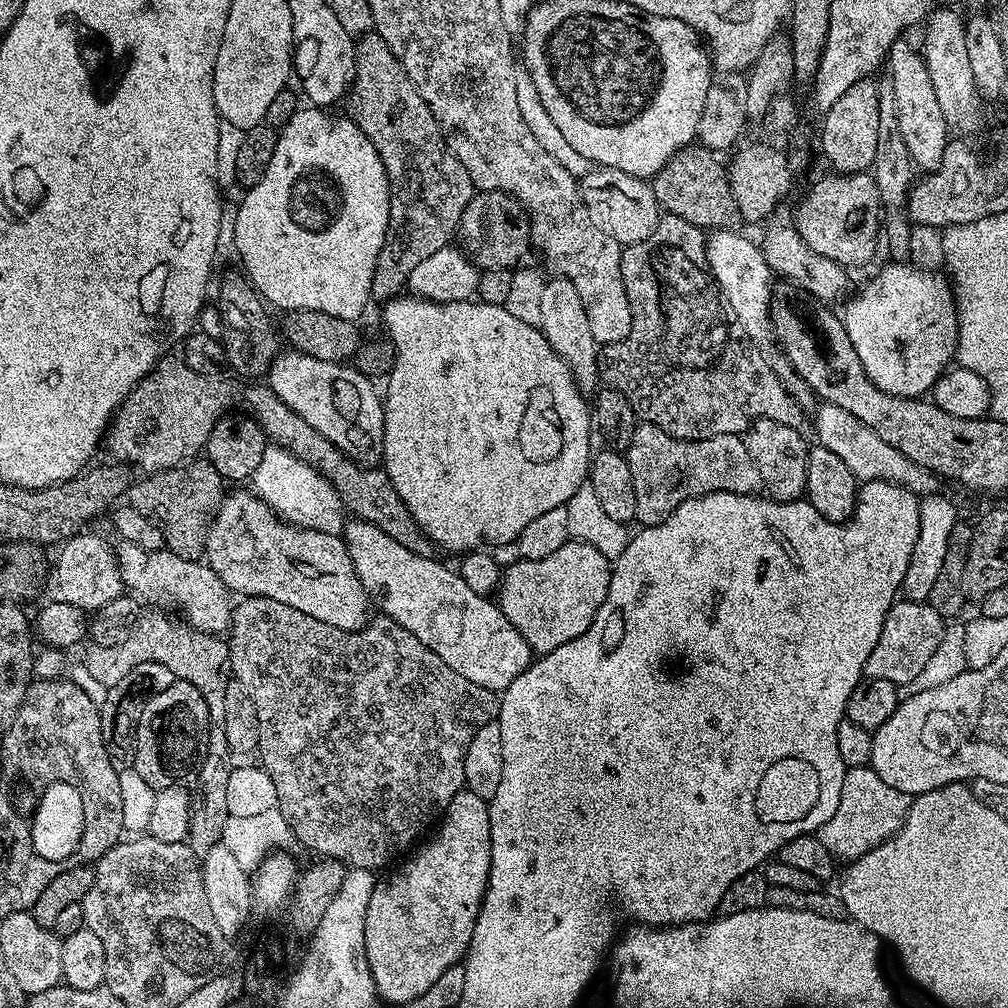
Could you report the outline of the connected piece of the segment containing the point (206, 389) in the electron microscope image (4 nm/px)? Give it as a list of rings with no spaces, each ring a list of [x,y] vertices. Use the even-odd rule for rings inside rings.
[[[165,358],[160,360],[146,375],[132,387],[132,392],[121,402],[112,417],[106,432],[106,448],[113,452],[119,463],[141,468],[141,473],[165,472],[167,468],[178,468],[189,460],[197,459],[205,451],[210,430],[223,416],[233,411],[240,400],[240,388],[232,380],[220,376],[198,374],[186,366],[183,358]]]

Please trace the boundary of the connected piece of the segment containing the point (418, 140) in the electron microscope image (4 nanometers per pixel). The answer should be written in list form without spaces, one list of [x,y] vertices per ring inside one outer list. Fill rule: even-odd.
[[[374,30],[363,33],[356,46],[356,78],[350,89],[351,100],[356,107],[355,119],[374,142],[382,158],[390,186],[388,232],[384,235],[382,250],[374,266],[371,295],[373,301],[387,302],[408,288],[410,273],[425,258],[430,258],[430,254],[449,247],[457,239],[462,210],[466,210],[466,202],[470,202],[474,194],[474,185],[470,174],[466,174],[466,166],[462,166],[462,162],[458,162],[456,155],[448,149],[430,106],[426,106],[422,94],[418,94],[402,62],[398,62],[390,46],[386,46],[386,42]]]

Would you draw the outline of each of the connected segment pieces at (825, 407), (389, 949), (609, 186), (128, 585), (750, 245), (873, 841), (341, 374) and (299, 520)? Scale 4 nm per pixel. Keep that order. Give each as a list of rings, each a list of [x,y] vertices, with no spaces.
[[[821,403],[819,407],[815,409],[815,412],[817,411],[815,439],[826,450],[838,454],[838,458],[842,458],[842,462],[846,462],[850,474],[854,474],[857,481],[890,482],[910,490],[917,497],[933,495],[939,489],[936,487],[942,484],[941,477],[933,476],[925,468],[918,466],[918,462],[910,462],[910,458],[906,458],[906,454],[902,454],[902,450],[894,450],[894,446],[890,446],[890,442],[886,442],[878,434],[874,434],[874,430],[870,430],[870,426],[858,422],[858,418],[854,418],[854,414],[850,414],[850,410],[842,410],[842,406],[826,403]]]
[[[467,790],[460,791],[443,813],[436,837],[425,848],[417,847],[411,853],[413,856],[401,868],[393,867],[385,880],[377,879],[373,883],[370,902],[366,906],[364,949],[376,996],[384,999],[386,1003],[406,1006],[411,1000],[418,998],[418,994],[426,994],[426,990],[430,990],[430,986],[434,986],[434,982],[438,982],[439,976],[450,966],[461,963],[467,957],[470,938],[474,934],[474,922],[478,918],[480,903],[483,902],[488,889],[488,806],[489,801],[478,798],[478,794]]]
[[[596,166],[579,177],[578,183],[580,199],[591,214],[592,221],[600,227],[601,232],[610,234],[610,238],[617,240],[621,246],[645,240],[662,215],[662,209],[656,203],[656,195],[652,192],[651,183],[626,174],[622,170]]]
[[[127,542],[119,546],[120,579],[124,581],[125,589],[131,590],[145,601],[148,599],[152,606],[177,604],[184,611],[183,619],[197,632],[224,634],[229,631],[234,600],[218,574],[214,574],[207,563],[199,559],[187,560],[181,556],[149,552]]]
[[[716,230],[707,237],[708,271],[720,287],[725,302],[732,307],[738,322],[753,342],[761,342],[770,336],[770,309],[774,273],[768,267],[761,245],[747,240],[740,230]]]
[[[871,766],[847,769],[842,778],[842,798],[838,798],[838,810],[834,810],[834,818],[823,824],[818,833],[822,846],[826,846],[837,861],[853,862],[899,834],[909,803],[909,796],[882,782]]]
[[[284,350],[274,360],[266,373],[266,383],[298,418],[306,418],[314,430],[322,434],[322,438],[329,440],[338,450],[342,450],[352,460],[365,466],[376,466],[384,459],[384,406],[381,393],[376,393],[376,388],[371,379],[358,371],[355,366],[347,363],[335,364],[326,362],[322,358],[307,356],[295,350]]]
[[[269,446],[254,470],[250,488],[272,507],[272,511],[297,528],[313,528],[331,536],[340,536],[346,523],[346,509],[334,486],[317,468],[279,446]]]

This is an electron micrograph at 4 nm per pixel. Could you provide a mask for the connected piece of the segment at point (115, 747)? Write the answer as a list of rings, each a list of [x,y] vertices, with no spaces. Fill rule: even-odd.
[[[142,662],[142,666],[134,666],[122,682],[107,689],[103,694],[100,721],[102,722],[102,738],[106,746],[106,754],[110,762],[118,770],[131,768],[136,762],[136,723],[140,721],[140,715],[144,709],[144,703],[154,694],[162,694],[166,686],[176,681],[176,675],[166,666],[158,662]]]

